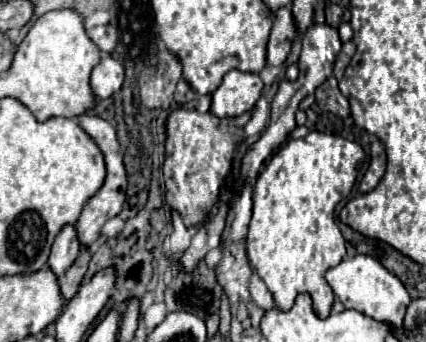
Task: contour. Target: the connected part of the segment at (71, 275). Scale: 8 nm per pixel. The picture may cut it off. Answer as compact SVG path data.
M84 246L84 248L80 250L80 256L76 258L76 262L74 262L74 264L70 266L70 270L60 278L62 296L64 296L66 300L70 300L70 298L78 292L78 286L80 286L80 282L82 282L86 270L88 270L90 258L92 258L92 252Z

